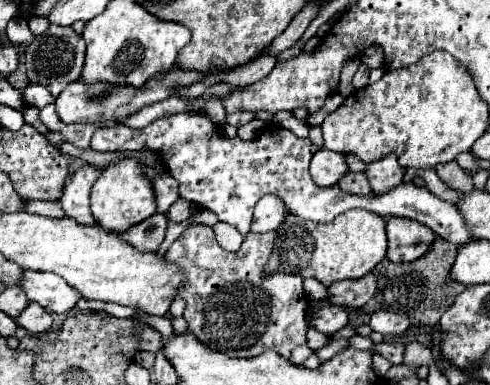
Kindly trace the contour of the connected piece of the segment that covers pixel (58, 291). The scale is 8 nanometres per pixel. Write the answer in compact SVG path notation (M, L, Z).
M26 271L22 275L22 287L20 287L30 301L40 303L48 311L54 313L66 313L70 311L76 301L82 297L76 289L72 289L62 277L54 273L38 273L38 271Z

